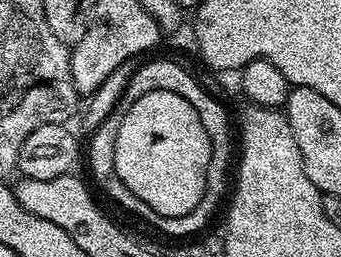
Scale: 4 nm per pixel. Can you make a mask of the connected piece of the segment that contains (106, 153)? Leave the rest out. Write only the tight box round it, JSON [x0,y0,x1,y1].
[90,58,223,183]

